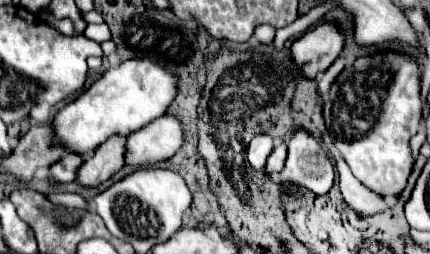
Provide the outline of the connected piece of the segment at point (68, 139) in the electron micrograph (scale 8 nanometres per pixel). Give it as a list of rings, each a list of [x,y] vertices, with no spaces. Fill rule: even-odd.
[[[129,59],[115,69],[107,69],[89,91],[67,103],[53,119],[53,147],[87,155],[117,133],[133,133],[161,117],[177,93],[177,79],[165,67],[145,59]]]

